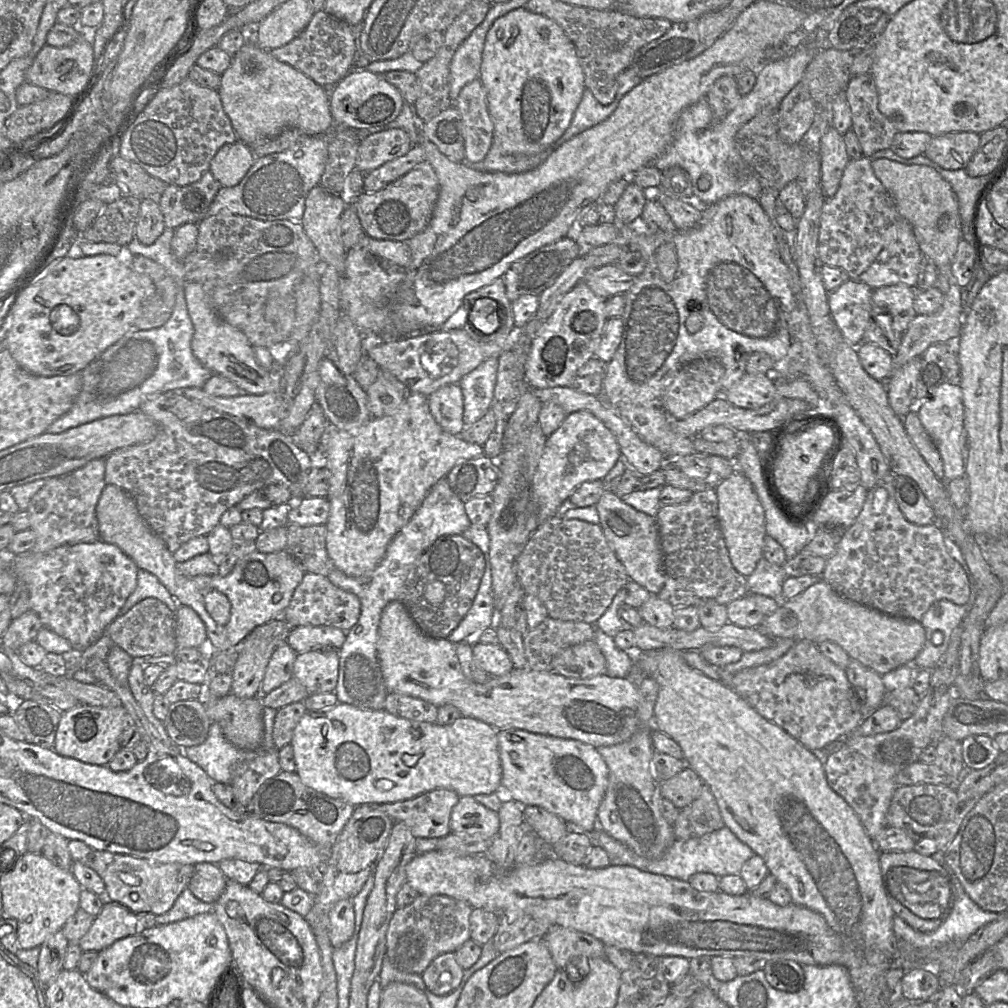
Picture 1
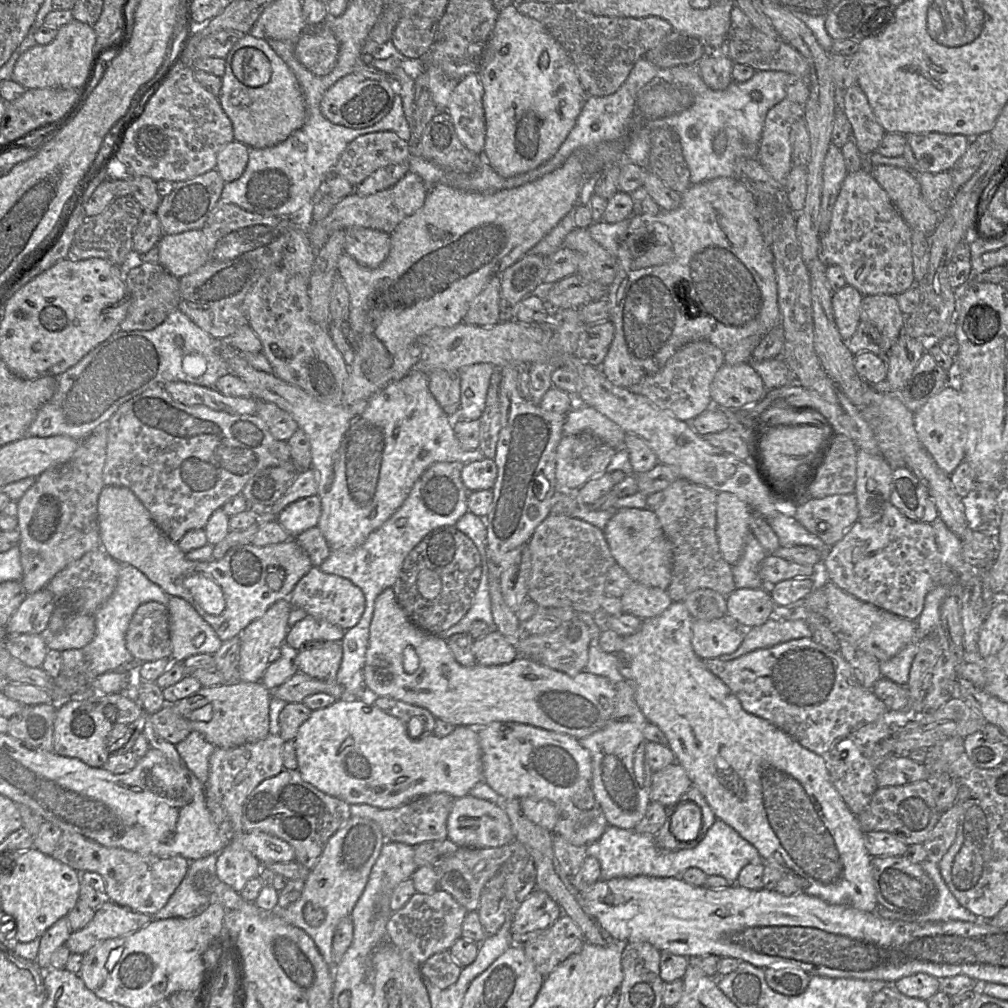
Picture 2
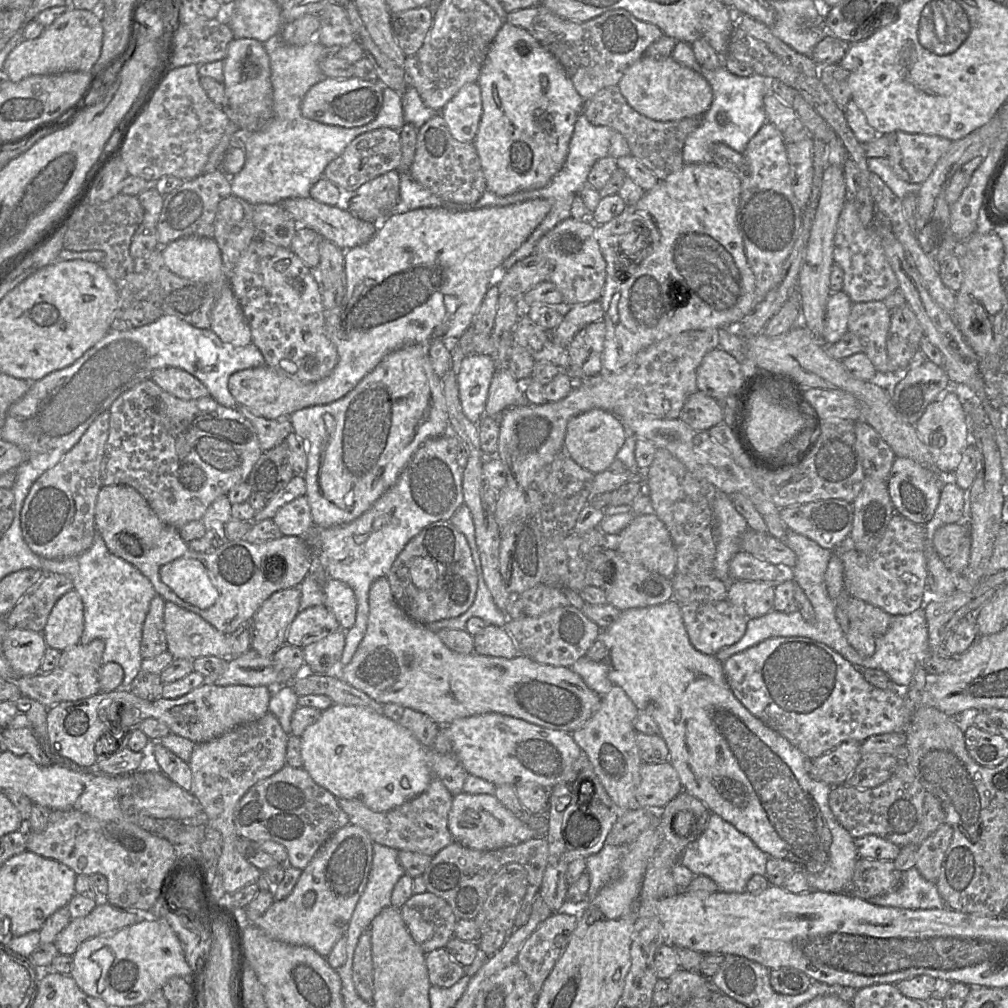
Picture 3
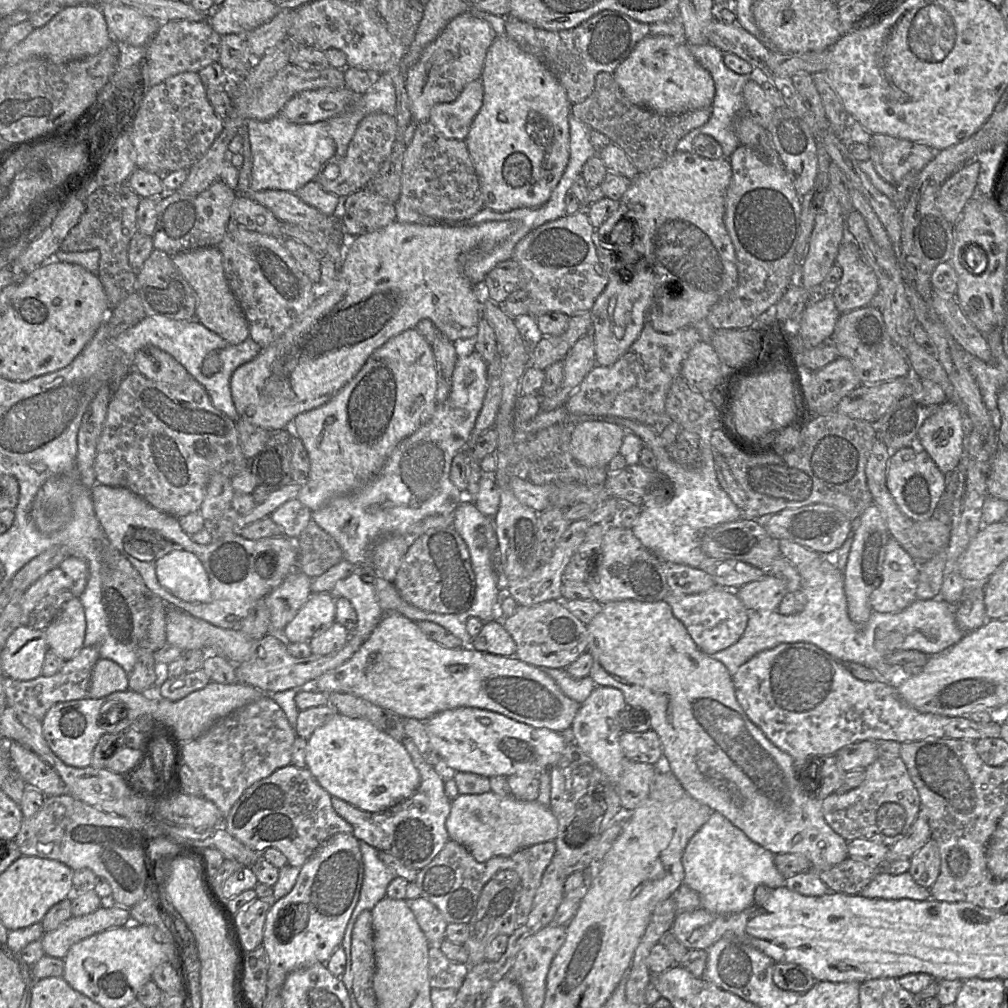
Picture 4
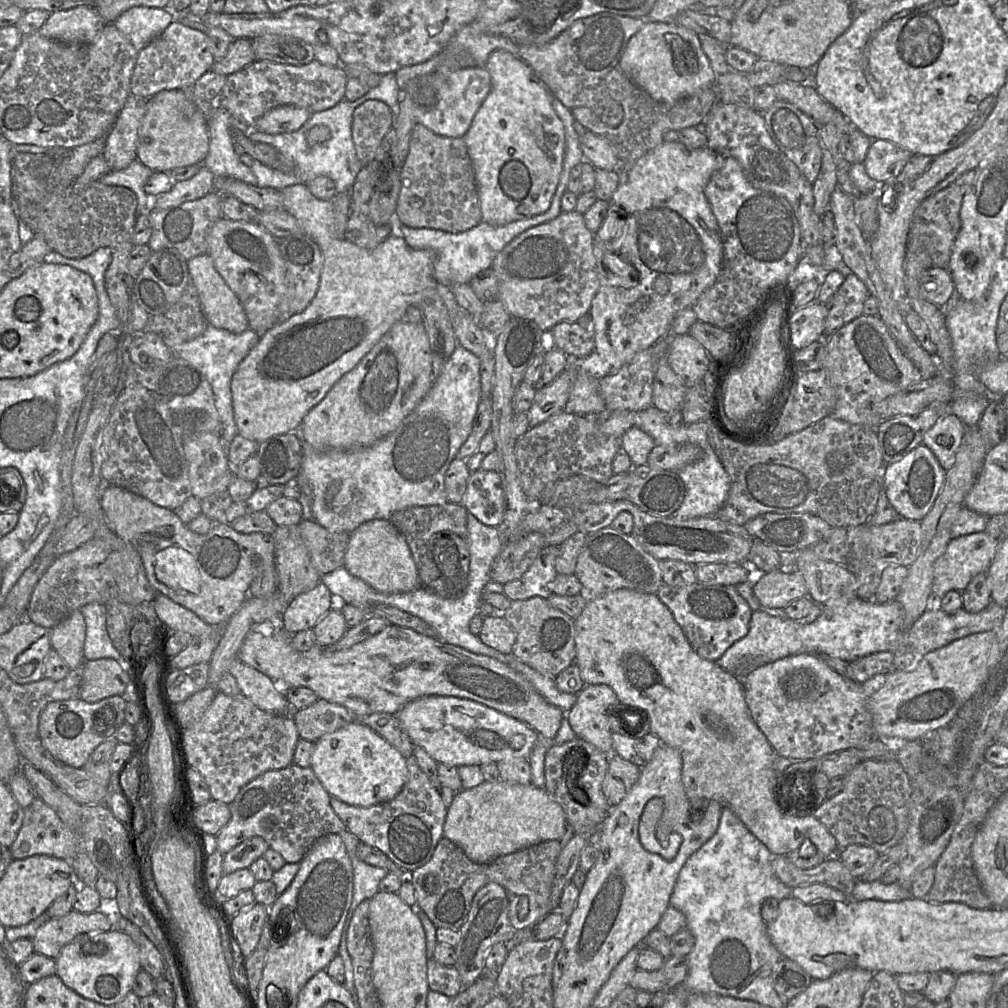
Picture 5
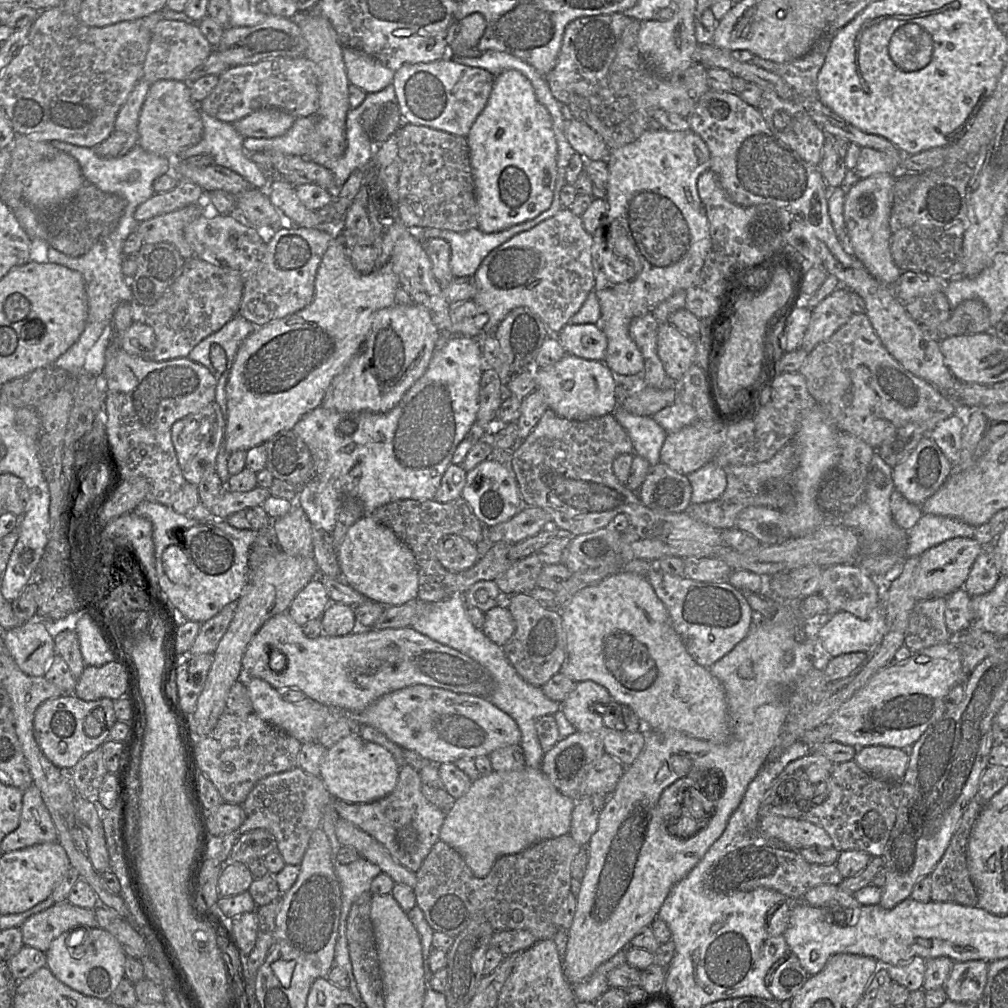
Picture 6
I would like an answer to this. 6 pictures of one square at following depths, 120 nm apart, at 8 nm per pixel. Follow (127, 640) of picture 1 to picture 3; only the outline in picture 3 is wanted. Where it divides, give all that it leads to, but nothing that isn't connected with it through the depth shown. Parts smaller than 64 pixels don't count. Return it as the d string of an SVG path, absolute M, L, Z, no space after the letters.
M156 595L150 602L142 628L140 644L142 659L156 657L168 649L164 632L165 602L159 595Z

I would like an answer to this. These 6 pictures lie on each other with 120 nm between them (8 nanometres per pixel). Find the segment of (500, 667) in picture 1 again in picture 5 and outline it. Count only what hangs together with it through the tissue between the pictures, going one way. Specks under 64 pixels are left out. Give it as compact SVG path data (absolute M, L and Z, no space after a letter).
M484 617L478 636L485 645L503 654L512 653L516 642L515 631L504 617Z

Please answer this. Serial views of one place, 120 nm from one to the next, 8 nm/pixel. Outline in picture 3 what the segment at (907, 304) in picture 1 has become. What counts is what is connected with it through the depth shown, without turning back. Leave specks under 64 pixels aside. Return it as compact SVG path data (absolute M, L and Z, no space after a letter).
M883 301L861 302L852 304L848 318L848 332L858 335L864 345L864 351L878 373L894 373L886 351L887 334L890 328L891 310Z

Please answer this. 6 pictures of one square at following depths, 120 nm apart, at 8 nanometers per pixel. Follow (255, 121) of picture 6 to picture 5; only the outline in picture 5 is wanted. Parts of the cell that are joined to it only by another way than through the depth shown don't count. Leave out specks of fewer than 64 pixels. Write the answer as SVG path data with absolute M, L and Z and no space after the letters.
M278 106L261 116L255 130L266 134L291 133L300 129L311 117L311 113L296 106Z

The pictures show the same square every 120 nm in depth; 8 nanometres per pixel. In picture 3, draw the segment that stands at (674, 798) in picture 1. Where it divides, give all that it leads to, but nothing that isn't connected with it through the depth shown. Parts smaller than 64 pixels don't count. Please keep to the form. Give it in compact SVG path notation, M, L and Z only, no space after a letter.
M669 761L660 764L643 763L640 769L640 784L636 790L637 808L661 810L683 791L679 775Z

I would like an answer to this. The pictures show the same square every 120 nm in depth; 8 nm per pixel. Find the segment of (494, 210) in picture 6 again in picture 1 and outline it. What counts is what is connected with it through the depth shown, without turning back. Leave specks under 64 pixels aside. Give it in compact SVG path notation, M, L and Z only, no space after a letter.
M525 8L511 10L490 27L482 52L480 81L494 125L493 141L507 154L534 155L556 142L570 125L586 88L576 47L563 29Z

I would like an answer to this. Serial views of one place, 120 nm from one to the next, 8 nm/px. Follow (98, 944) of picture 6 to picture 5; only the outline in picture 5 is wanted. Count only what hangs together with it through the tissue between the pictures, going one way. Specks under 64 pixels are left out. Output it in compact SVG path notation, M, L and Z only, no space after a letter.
M119 930L92 932L87 935L79 935L70 943L63 946L55 962L56 975L69 989L85 999L106 1006L114 1006L121 1001L127 993L132 991L135 977L141 970L139 948L130 936Z

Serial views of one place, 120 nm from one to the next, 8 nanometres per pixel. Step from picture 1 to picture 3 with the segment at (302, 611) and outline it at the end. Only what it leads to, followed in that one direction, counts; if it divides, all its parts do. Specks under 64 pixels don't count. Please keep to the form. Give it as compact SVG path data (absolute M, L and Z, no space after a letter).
M327 578L323 584L324 605L333 613L341 630L349 630L356 621L357 601L354 591L346 583Z

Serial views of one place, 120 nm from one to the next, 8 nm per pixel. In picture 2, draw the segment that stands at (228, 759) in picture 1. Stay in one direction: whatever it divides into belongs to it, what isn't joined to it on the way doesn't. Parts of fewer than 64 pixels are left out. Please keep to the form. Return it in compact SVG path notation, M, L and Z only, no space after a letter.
M192 731L175 747L187 768L204 785L209 777L209 759L216 747L197 731Z

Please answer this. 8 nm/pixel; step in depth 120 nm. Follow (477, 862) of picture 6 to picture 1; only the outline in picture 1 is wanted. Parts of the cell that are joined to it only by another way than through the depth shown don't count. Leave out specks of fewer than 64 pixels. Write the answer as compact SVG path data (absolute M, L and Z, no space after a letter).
M473 796L460 797L452 809L450 829L452 833L479 834L493 839L500 828L498 812L478 803Z

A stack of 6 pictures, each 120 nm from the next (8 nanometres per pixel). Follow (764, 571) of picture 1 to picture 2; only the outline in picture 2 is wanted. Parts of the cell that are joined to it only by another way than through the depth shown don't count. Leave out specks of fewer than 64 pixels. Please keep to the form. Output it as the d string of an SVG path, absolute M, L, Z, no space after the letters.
M752 532L747 537L747 541L742 555L736 564L732 565L732 574L737 589L766 588L759 576L759 565L768 555L766 550L753 535Z

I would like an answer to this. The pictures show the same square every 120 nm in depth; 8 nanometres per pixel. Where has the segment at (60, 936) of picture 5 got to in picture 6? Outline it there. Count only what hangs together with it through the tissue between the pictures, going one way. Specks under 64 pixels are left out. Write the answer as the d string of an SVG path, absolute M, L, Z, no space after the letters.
M68 901L55 903L48 909L29 917L20 927L25 946L45 953L51 942L62 933L77 928L96 928L93 909L80 908Z

